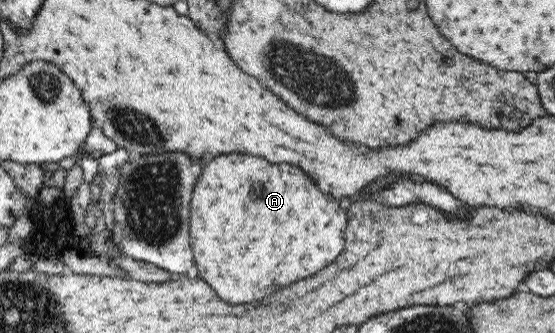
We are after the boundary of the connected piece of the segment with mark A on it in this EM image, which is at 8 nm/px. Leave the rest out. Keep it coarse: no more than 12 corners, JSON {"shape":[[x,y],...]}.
{"shape":[[223,154],[190,201],[199,277],[261,301],[339,257],[295,165]]}

